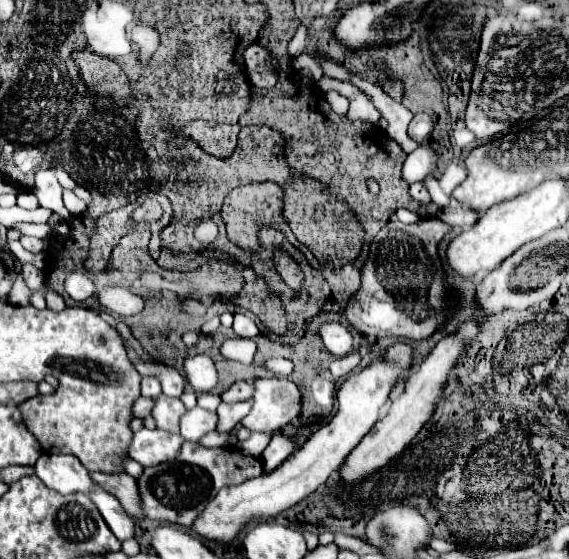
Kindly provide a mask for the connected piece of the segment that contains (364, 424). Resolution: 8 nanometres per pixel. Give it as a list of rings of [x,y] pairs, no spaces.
[[[394,344],[368,368],[352,374],[338,390],[338,414],[330,420],[330,424],[322,426],[298,452],[294,452],[274,472],[252,478],[240,486],[220,490],[220,494],[206,506],[204,514],[200,514],[200,518],[194,522],[192,530],[208,540],[232,542],[240,528],[254,516],[276,516],[310,496],[338,470],[346,456],[376,424],[382,406],[390,400],[390,392],[394,390],[398,376],[410,368],[410,360],[412,348],[406,344]]]

